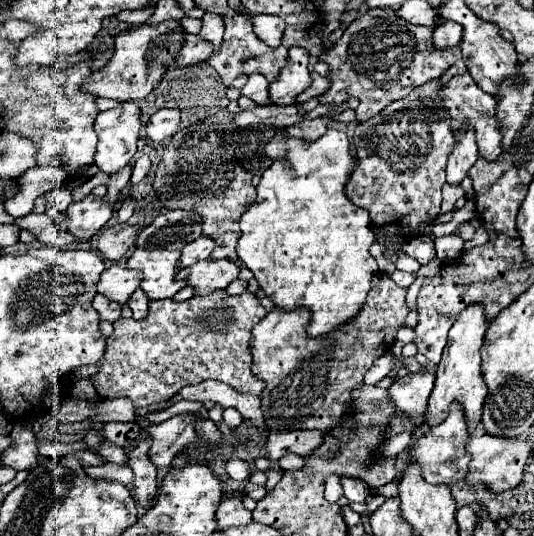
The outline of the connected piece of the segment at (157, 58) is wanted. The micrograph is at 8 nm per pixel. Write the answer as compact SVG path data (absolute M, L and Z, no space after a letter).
M164 20L158 24L138 24L126 32L114 36L114 56L110 62L98 70L96 80L88 80L84 90L94 96L112 98L118 102L124 100L142 100L148 98L162 82L166 70L174 64L180 46L184 46L186 30L178 20Z

